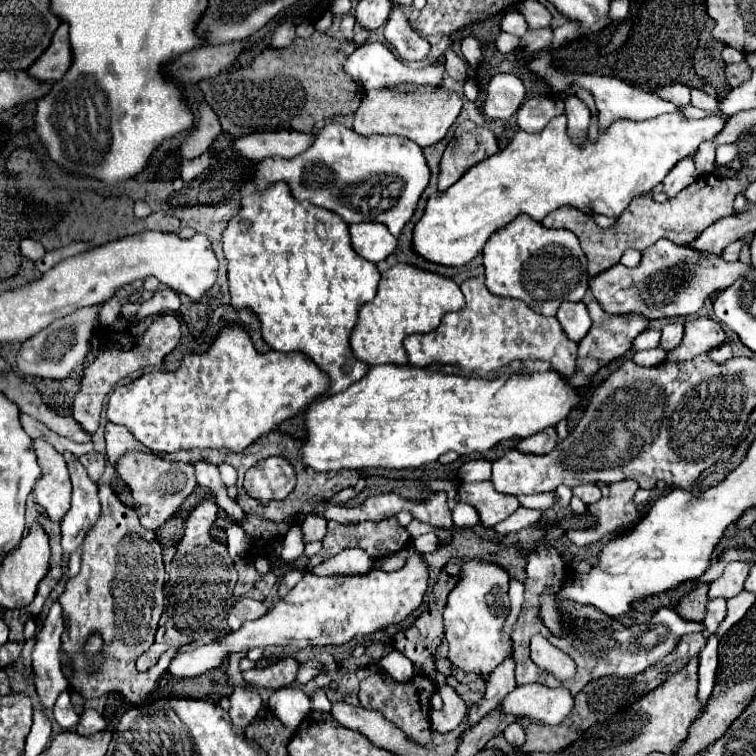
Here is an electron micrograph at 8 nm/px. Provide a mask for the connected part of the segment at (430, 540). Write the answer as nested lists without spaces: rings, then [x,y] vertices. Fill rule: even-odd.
[[[426,533],[426,535],[420,535],[418,539],[414,539],[414,545],[418,549],[418,553],[430,553],[430,551],[436,551],[438,549],[438,537],[436,533]]]

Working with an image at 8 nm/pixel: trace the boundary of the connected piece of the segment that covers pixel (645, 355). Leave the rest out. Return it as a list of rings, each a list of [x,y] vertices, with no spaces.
[[[652,349],[652,351],[638,351],[634,355],[634,363],[640,367],[654,367],[662,361],[662,357],[666,355],[664,349]]]

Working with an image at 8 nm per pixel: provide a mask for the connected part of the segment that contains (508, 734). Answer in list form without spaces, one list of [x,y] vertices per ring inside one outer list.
[[[510,723],[506,729],[504,729],[504,737],[508,743],[512,743],[514,747],[520,747],[522,739],[524,739],[524,727],[520,723]]]

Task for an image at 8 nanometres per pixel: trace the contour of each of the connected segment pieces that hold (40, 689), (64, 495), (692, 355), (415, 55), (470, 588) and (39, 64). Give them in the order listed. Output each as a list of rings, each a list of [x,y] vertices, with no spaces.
[[[58,601],[50,607],[50,613],[44,621],[44,627],[38,635],[38,641],[32,651],[32,665],[38,669],[36,693],[40,703],[46,709],[52,709],[58,695],[68,689],[68,679],[60,669],[60,635],[64,633],[64,615]]]
[[[34,439],[34,451],[42,465],[42,477],[34,485],[36,503],[50,515],[54,521],[62,521],[70,509],[70,475],[64,457],[46,441]]]
[[[704,317],[688,319],[684,323],[682,343],[676,349],[668,351],[664,363],[686,363],[696,359],[698,355],[710,353],[714,347],[720,347],[724,343],[726,343],[726,333],[716,321]]]
[[[396,5],[392,7],[390,13],[390,21],[384,29],[386,35],[386,43],[396,51],[398,57],[406,59],[406,61],[420,61],[426,59],[428,51],[430,51],[430,43],[408,25],[406,15]]]
[[[468,561],[458,585],[450,591],[444,609],[444,631],[450,645],[448,659],[462,671],[492,671],[506,655],[512,653],[512,641],[502,637],[502,623],[510,613],[508,601],[510,575],[494,563]]]
[[[62,23],[56,29],[50,47],[42,53],[42,57],[38,57],[38,61],[34,61],[34,65],[30,65],[30,69],[26,69],[26,73],[36,81],[58,81],[70,67],[70,61],[72,53],[68,41],[68,27]]]

